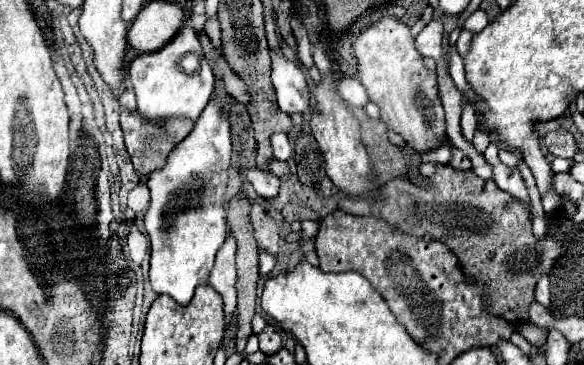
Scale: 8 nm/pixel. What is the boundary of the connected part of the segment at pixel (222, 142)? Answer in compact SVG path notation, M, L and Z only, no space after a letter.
M221 86L221 90L213 92L209 106L201 112L199 120L191 134L171 152L167 158L165 168L151 172L147 186L151 190L151 204L145 214L145 230L151 238L151 270L149 280L157 294L167 294L179 304L187 306L193 298L193 292L199 284L205 284L209 272L213 268L213 260L221 244L227 236L227 222L225 222L225 208L223 208L223 194L227 186L227 170L231 166L231 112L227 110L231 94Z

